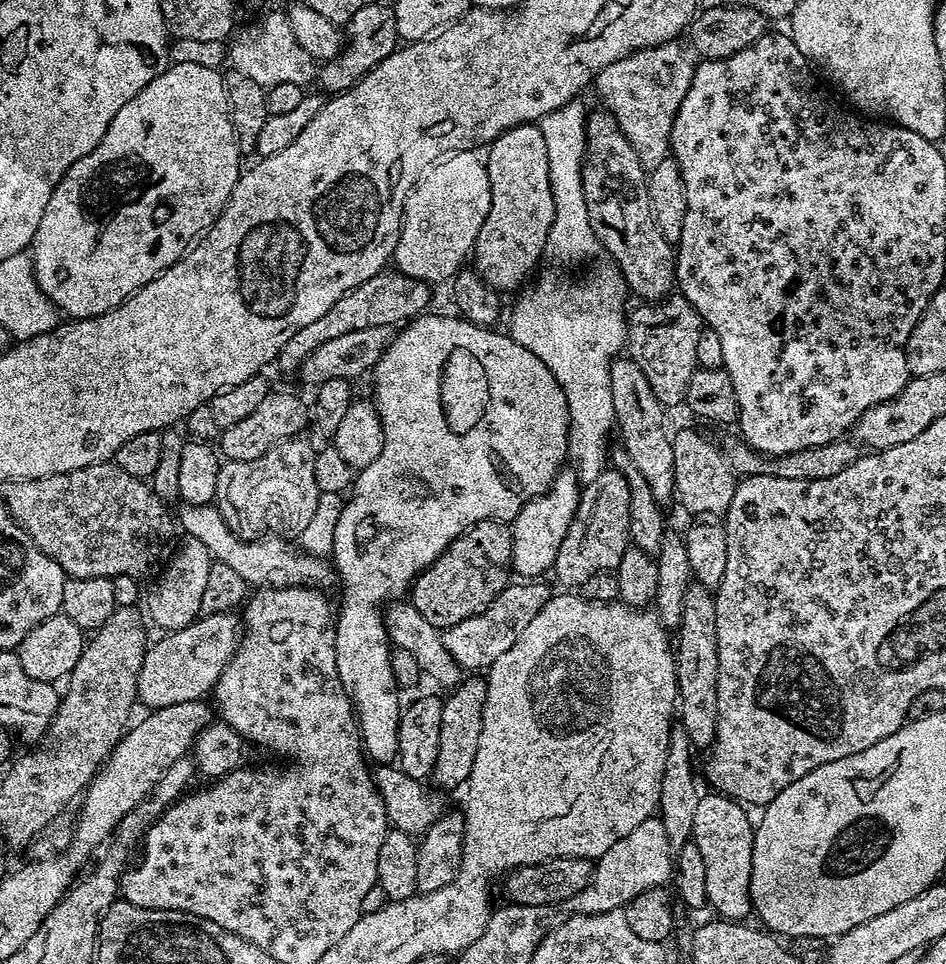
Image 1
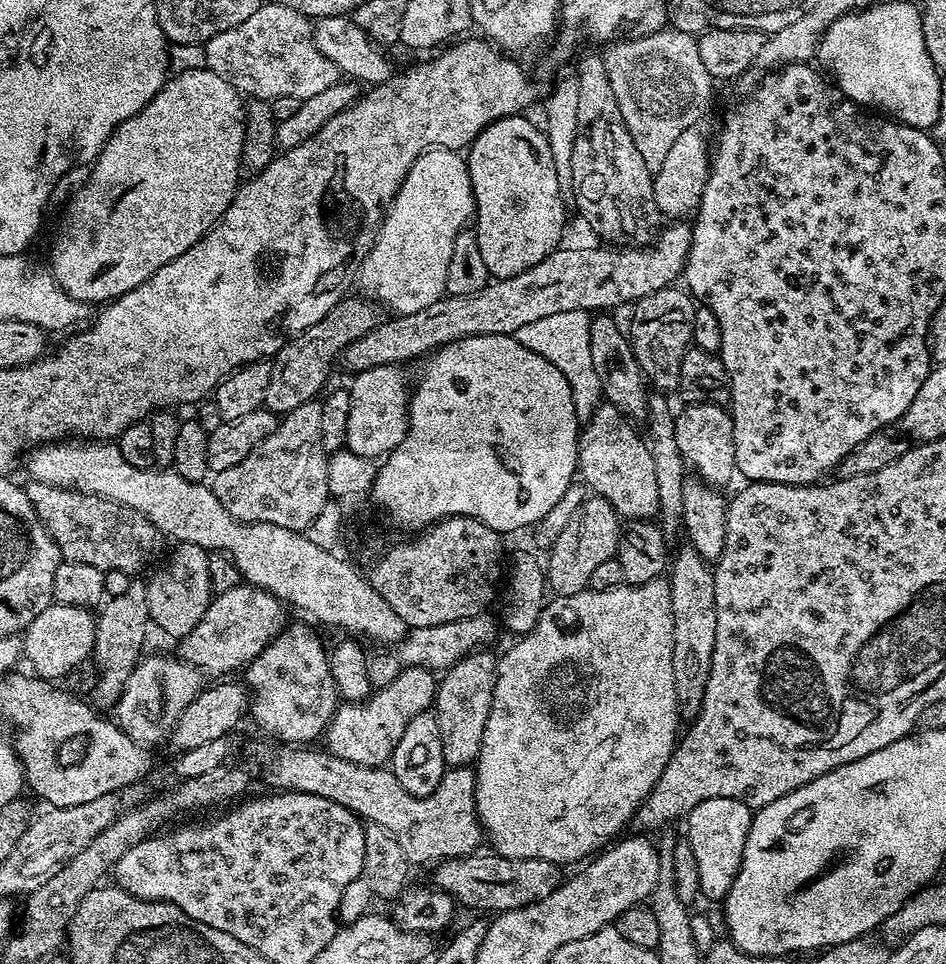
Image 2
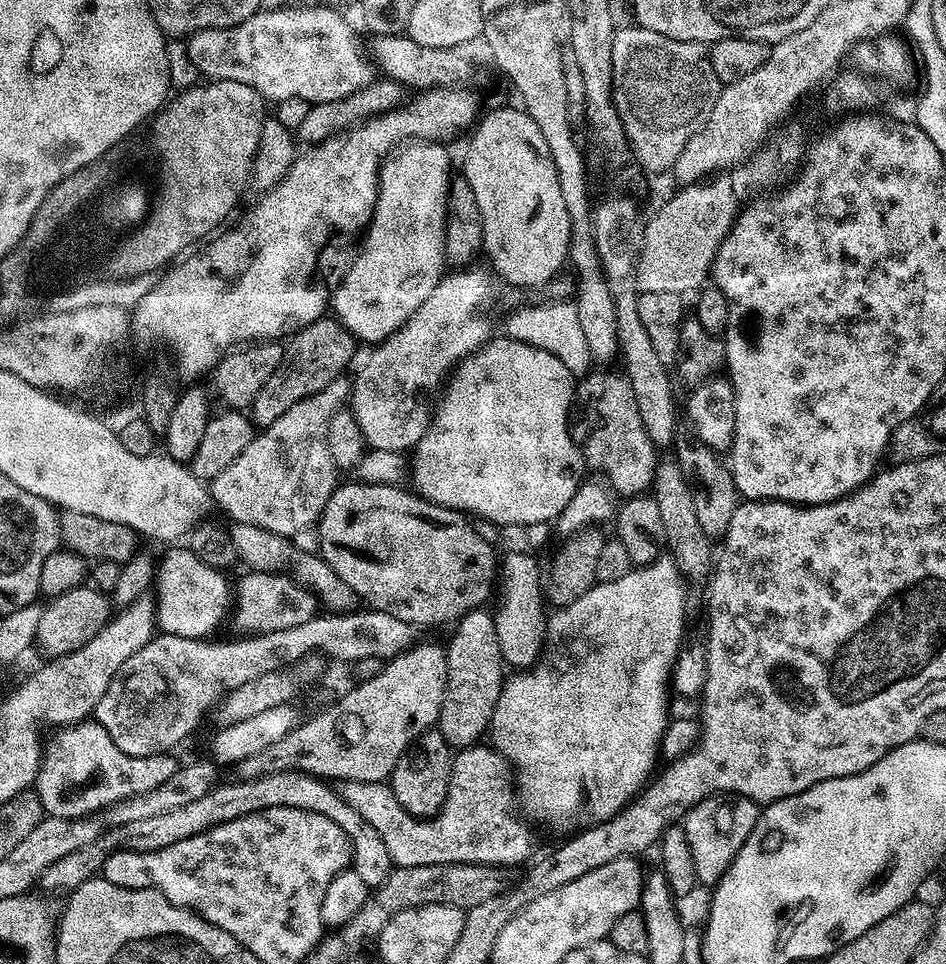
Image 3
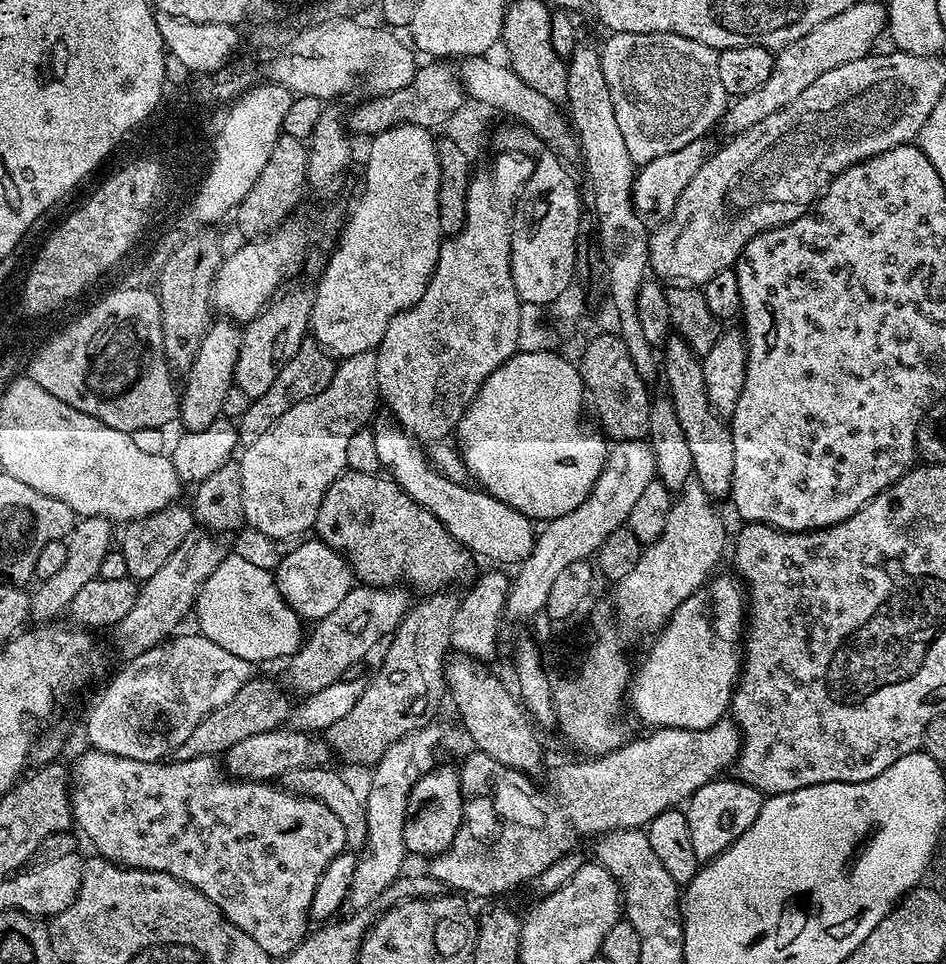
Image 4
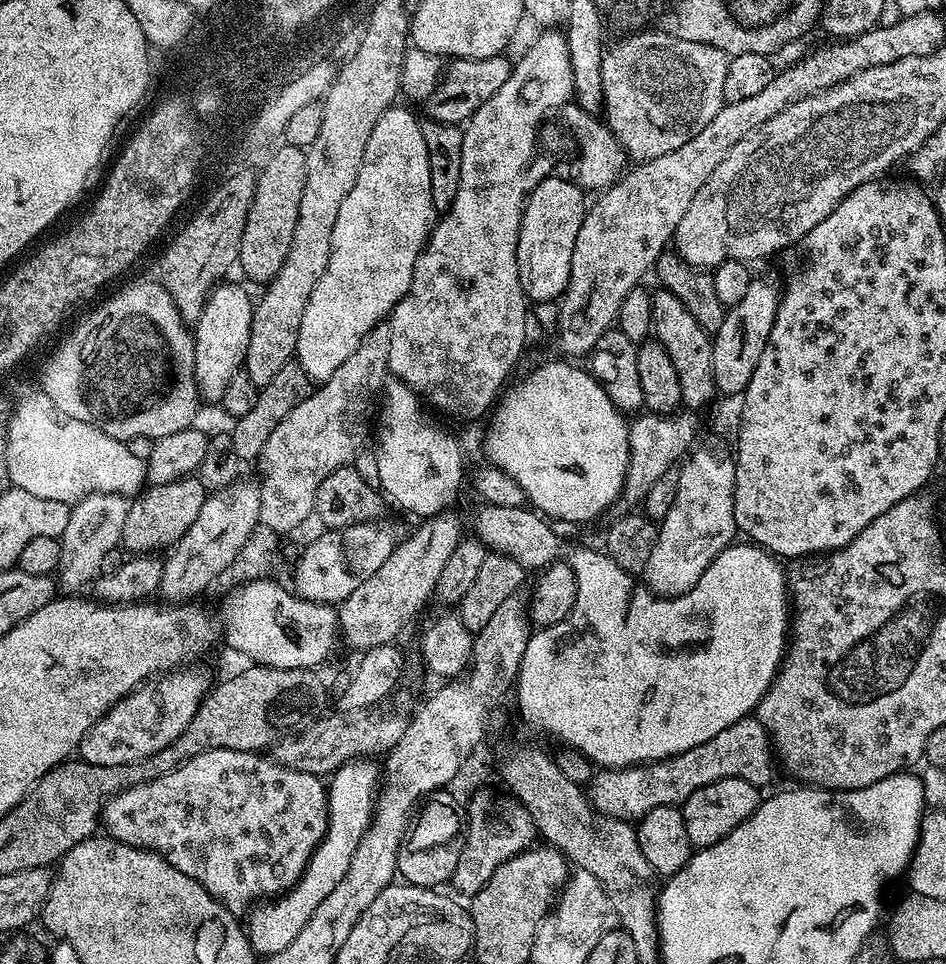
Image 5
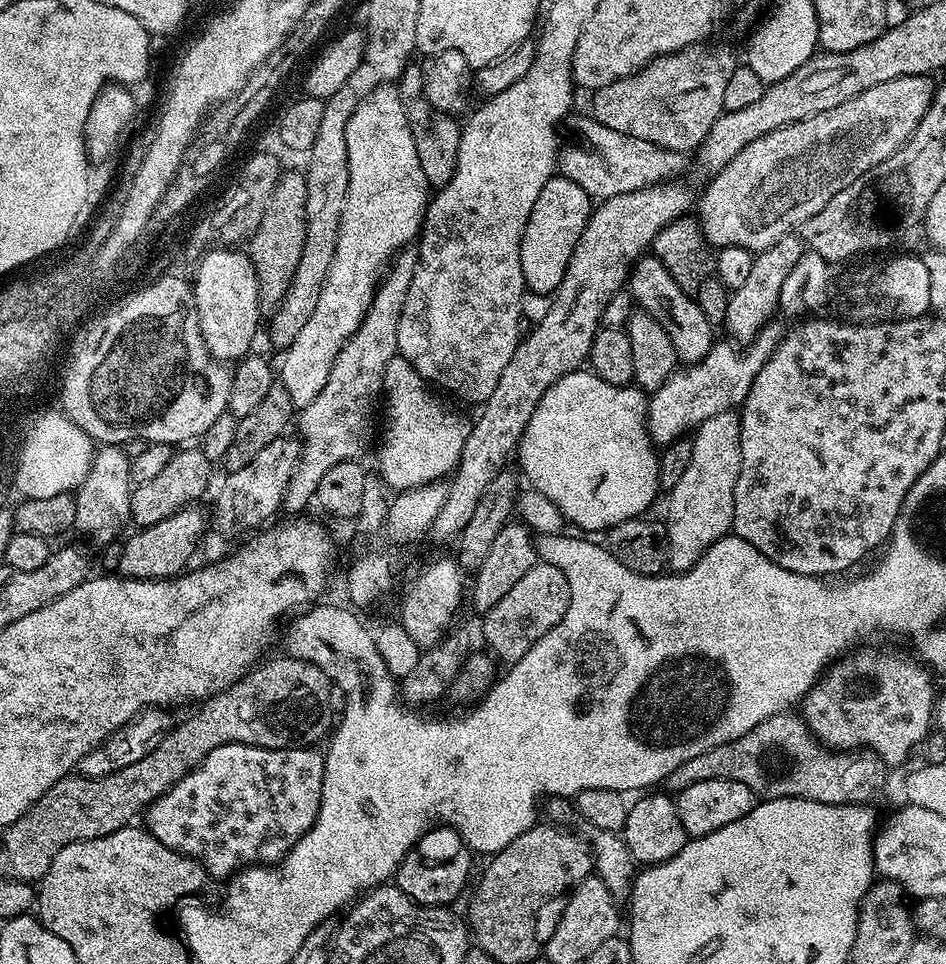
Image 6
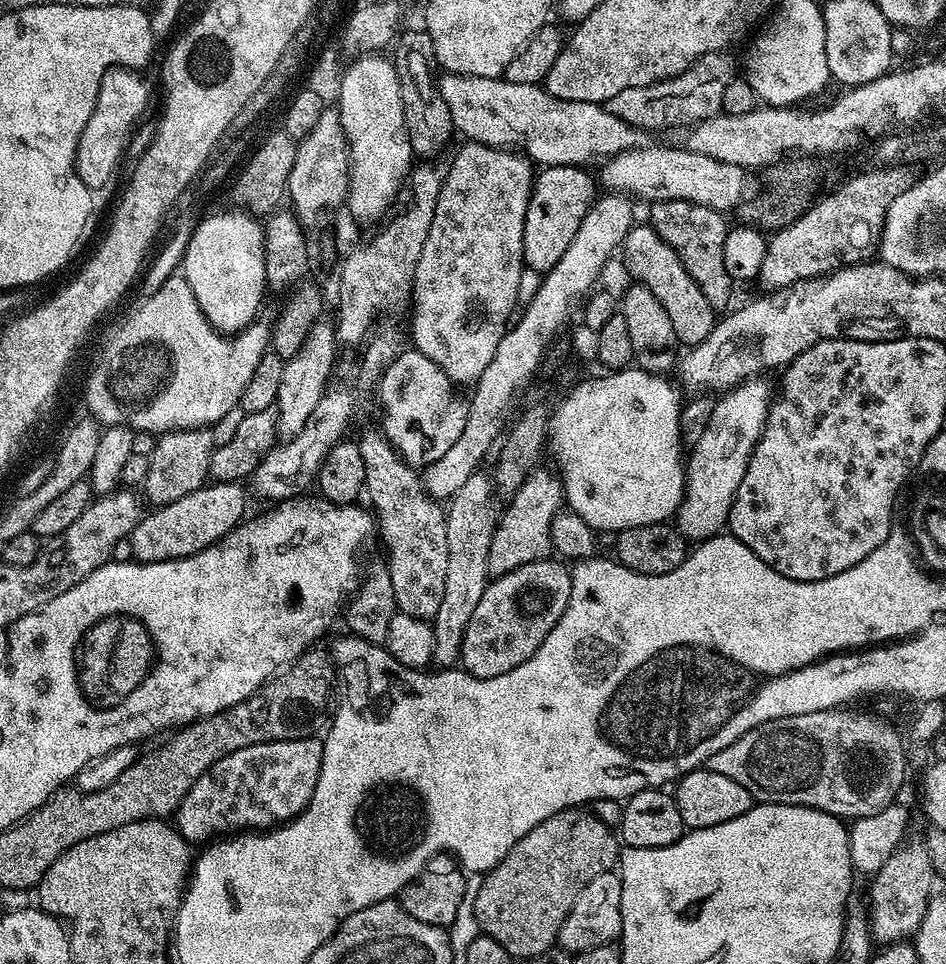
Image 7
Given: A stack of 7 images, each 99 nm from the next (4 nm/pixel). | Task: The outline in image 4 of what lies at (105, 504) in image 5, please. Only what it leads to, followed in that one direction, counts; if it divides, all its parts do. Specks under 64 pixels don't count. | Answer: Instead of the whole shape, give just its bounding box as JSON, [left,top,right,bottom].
[30,516,114,625]

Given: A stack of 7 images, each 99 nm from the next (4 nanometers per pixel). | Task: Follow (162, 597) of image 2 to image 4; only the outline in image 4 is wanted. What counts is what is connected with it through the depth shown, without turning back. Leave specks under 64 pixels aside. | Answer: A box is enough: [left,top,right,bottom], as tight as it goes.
[194,555,306,666]

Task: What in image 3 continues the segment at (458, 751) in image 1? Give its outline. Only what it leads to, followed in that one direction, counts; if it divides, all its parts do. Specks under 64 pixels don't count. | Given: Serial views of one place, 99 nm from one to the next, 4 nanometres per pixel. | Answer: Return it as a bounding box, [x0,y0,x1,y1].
[438,607,506,749]

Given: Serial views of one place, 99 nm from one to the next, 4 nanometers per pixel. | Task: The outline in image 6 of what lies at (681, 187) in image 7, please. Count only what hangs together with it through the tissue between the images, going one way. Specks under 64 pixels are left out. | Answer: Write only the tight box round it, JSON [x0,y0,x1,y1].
[570,118,689,201]

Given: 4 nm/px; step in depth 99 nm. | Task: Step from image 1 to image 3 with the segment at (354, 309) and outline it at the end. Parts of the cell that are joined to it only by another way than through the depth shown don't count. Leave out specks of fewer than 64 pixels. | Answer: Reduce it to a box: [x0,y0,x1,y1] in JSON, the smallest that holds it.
[250,318,358,429]

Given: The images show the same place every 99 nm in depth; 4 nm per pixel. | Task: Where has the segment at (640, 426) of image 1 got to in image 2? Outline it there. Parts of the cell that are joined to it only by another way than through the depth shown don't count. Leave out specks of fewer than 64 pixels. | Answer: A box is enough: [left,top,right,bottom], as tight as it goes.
[590,314,650,422]

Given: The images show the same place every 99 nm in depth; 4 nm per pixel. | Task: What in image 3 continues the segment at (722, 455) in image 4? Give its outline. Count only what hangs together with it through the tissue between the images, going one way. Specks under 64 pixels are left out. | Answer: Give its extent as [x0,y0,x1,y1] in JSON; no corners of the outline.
[675,422,738,538]

